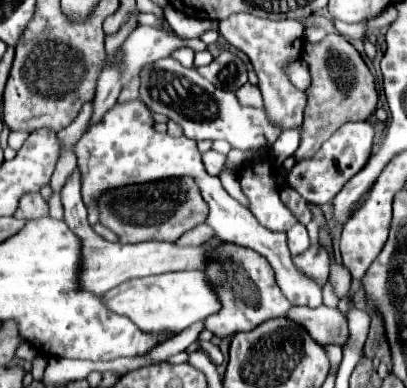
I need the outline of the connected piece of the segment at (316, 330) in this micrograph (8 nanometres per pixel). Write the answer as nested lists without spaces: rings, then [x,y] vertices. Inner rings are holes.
[[[291,308],[289,316],[291,320],[299,322],[307,328],[307,332],[313,336],[313,340],[321,346],[337,344],[345,346],[349,340],[349,322],[347,312],[331,310],[331,308]]]

